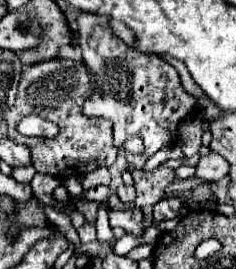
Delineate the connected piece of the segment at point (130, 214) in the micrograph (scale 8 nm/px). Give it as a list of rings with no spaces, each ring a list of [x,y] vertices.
[[[133,207],[133,209],[111,209],[109,219],[111,219],[111,227],[123,227],[127,233],[133,233],[133,235],[141,235],[145,229],[141,223],[143,213],[137,207]]]

